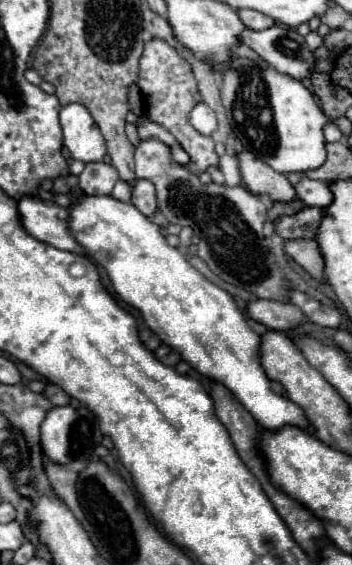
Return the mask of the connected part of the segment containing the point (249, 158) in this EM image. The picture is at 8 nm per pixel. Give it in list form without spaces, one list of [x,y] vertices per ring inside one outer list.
[[[249,151],[239,153],[237,161],[241,167],[241,177],[253,195],[263,195],[273,203],[297,201],[295,187],[289,183],[289,179],[283,173],[273,171],[267,163],[257,159]]]

